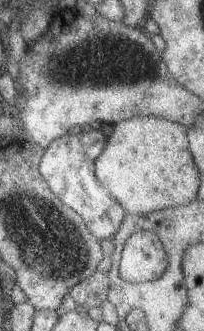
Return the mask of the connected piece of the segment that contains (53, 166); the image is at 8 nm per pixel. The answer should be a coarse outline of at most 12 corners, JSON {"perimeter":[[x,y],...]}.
{"perimeter":[[99,130],[63,134],[38,172],[98,241],[124,211],[98,182]]}

